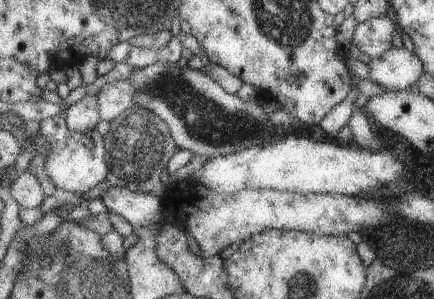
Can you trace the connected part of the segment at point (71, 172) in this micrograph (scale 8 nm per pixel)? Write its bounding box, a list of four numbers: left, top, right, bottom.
[41,113,111,192]

